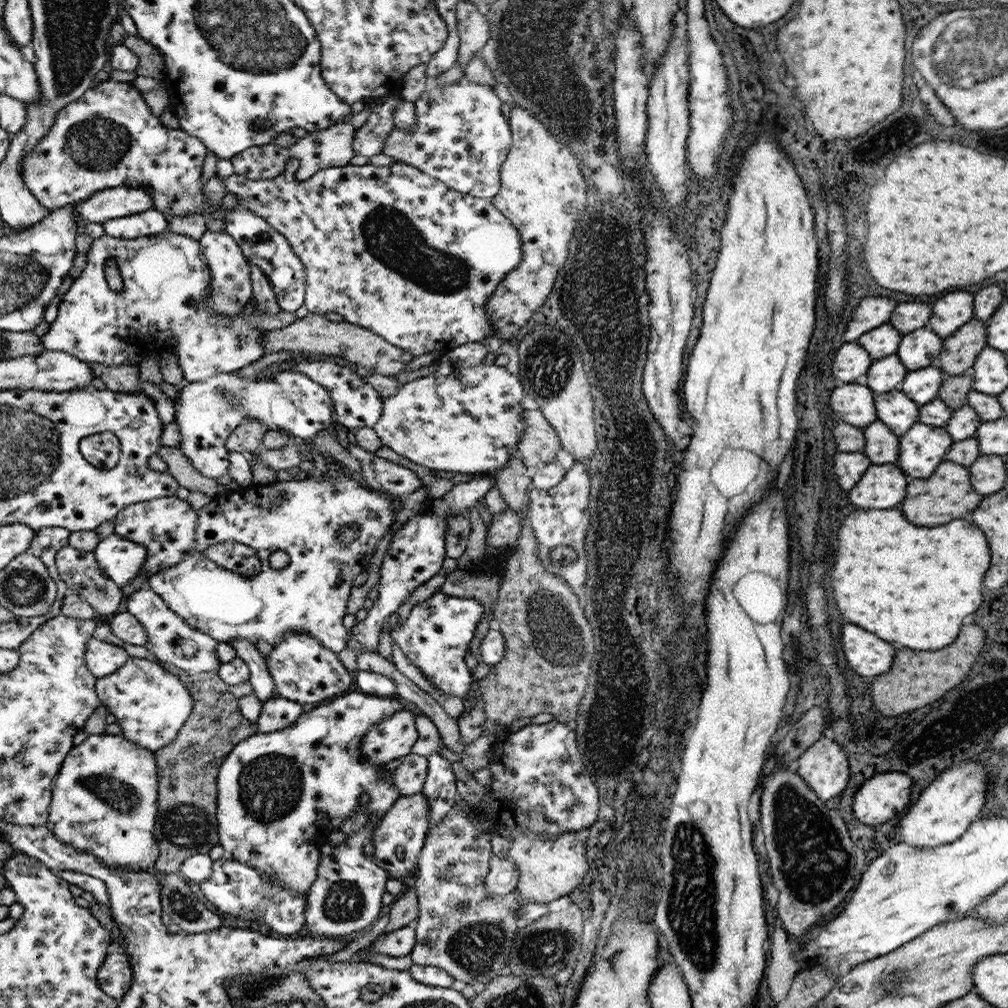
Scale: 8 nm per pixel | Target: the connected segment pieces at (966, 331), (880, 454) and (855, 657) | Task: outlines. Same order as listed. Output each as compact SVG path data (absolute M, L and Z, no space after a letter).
M972 317L962 328L959 328L952 336L943 339L942 350L936 360L936 366L940 367L946 376L958 376L971 371L976 357L982 349L988 346L986 322Z
M880 419L864 429L866 444L862 452L871 464L890 464L898 461L899 436L896 436Z
M854 624L842 626L842 654L848 666L870 680L890 670L894 660L894 646L880 640L872 632L866 632Z

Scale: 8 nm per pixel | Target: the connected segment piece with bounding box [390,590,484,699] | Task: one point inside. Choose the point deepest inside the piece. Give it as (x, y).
(435, 637)

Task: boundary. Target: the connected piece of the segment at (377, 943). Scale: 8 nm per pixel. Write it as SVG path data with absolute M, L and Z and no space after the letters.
M406 925L389 933L380 933L376 940L368 946L368 949L378 955L398 958L410 955L416 945L416 929L413 925Z

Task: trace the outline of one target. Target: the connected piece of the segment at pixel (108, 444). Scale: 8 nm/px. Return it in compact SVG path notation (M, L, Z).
M106 431L82 439L80 449L90 464L108 471L118 465L121 444L113 432Z

